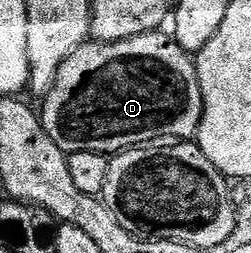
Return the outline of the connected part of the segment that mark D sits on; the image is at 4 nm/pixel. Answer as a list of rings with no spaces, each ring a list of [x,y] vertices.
[[[163,30],[146,32],[145,34],[137,34],[133,38],[118,40],[112,44],[88,42],[83,44],[73,54],[69,54],[69,56],[61,62],[53,86],[49,90],[49,94],[42,97],[41,100],[41,104],[43,104],[43,108],[41,107],[43,129],[45,130],[45,134],[49,134],[49,138],[53,138],[53,142],[57,142],[57,146],[60,150],[66,153],[101,152],[104,154],[114,154],[122,152],[125,148],[147,146],[152,142],[162,141],[164,138],[170,138],[175,142],[191,142],[198,137],[201,118],[203,117],[203,95],[201,94],[199,79],[197,78],[195,62],[192,53],[182,48],[182,46],[175,41],[174,35],[167,33],[166,36],[165,33],[166,31]]]

